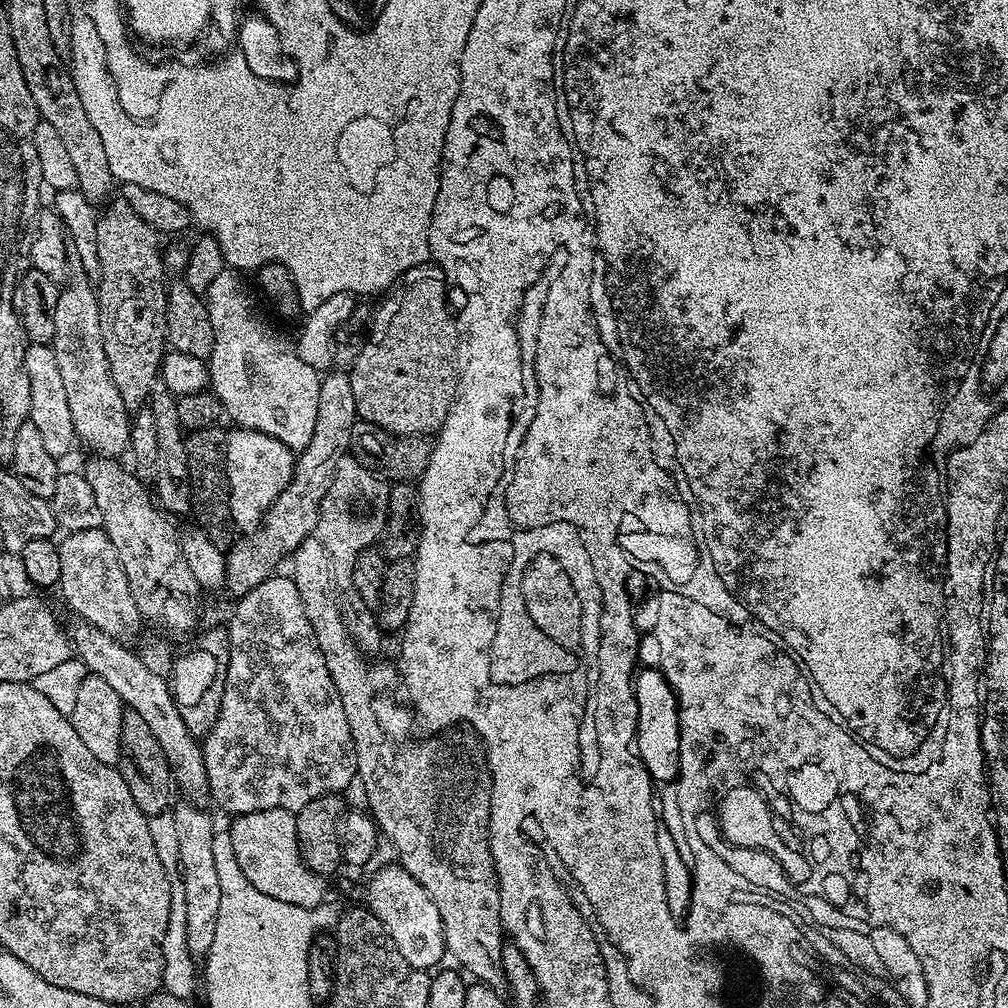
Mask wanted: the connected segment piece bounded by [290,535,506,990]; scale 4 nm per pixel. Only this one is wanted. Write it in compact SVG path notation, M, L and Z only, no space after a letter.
M315 535L308 536L291 552L291 560L290 575L298 586L302 610L306 610L306 618L310 618L322 658L326 658L326 670L330 670L330 678L334 678L334 686L342 698L346 722L350 722L350 734L356 743L356 775L372 807L368 807L370 815L383 839L392 840L396 847L400 855L399 867L405 868L424 887L426 894L430 894L434 906L438 906L447 955L453 956L469 977L472 975L490 988L503 989L502 946L506 943L506 933L500 922L500 883L496 881L496 867L488 841L492 775L488 773L484 744L471 730L445 730L425 735L425 740L412 740L413 713L392 697L392 688L388 685L394 680L393 665L391 668L388 664L371 664L368 661L371 659L361 652L346 630L341 605L336 604L332 561L320 539Z

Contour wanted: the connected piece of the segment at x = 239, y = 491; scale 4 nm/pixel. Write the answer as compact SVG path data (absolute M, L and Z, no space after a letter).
M246 428L233 429L226 442L226 474L231 488L232 524L259 525L264 519L264 513L291 482L293 467L293 449L278 442L278 438L270 438L269 435L262 434L260 431L250 431Z

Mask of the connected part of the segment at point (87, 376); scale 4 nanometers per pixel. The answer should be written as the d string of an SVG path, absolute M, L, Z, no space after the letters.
M60 320L60 336L54 336L51 342L52 349L58 358L58 370L62 374L62 386L66 390L66 402L70 406L70 418L74 422L79 443L89 448L89 453L97 456L120 458L129 451L130 438L130 410L118 395L118 386L114 386L114 378L108 373L106 350L102 350L102 334L100 320Z

